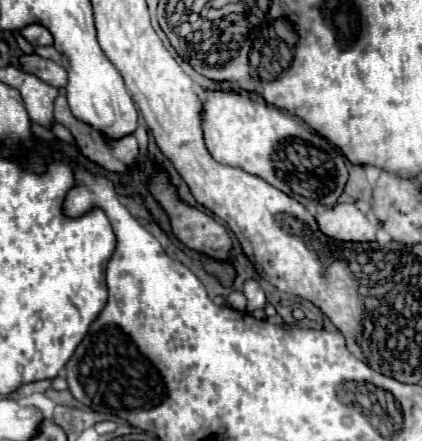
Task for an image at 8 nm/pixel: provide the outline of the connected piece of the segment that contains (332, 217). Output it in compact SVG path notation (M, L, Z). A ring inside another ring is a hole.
M335 204L317 214L317 222L323 234L343 242L373 242L381 228L381 222L375 226L355 204Z

